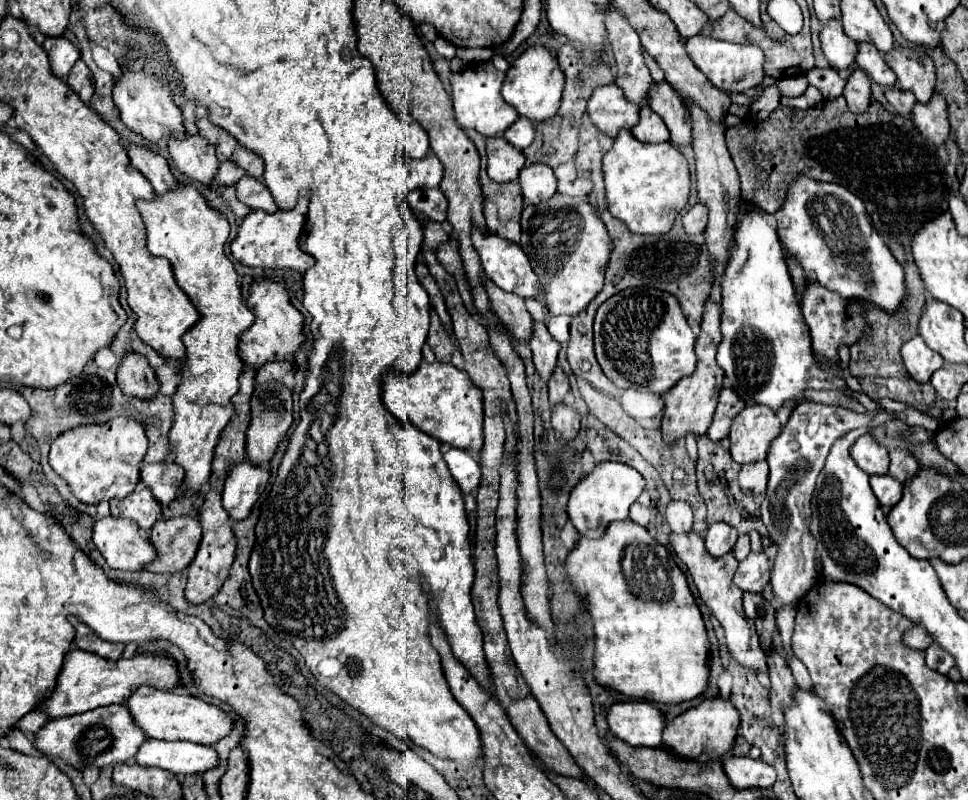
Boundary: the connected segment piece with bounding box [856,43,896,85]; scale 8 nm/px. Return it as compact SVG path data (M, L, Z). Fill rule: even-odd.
M858 43L856 65L862 71L866 71L870 75L870 79L874 79L876 83L882 83L882 85L896 83L896 75L892 73L892 69L888 69L886 61L882 59L882 55L878 53L878 49L872 43Z

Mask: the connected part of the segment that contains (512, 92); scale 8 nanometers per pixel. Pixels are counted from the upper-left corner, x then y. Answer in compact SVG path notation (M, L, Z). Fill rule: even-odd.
M534 45L534 47L528 47L506 71L502 97L508 105L512 105L518 111L520 117L526 117L532 123L538 123L556 115L560 107L562 89L564 89L564 73L558 61L552 57L552 53L546 47Z

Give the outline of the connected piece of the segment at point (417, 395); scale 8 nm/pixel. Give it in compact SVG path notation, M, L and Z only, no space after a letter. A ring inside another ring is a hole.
M422 361L418 371L412 375L386 375L382 385L384 405L398 419L412 423L424 433L448 443L454 449L476 451L482 449L482 389L478 389L470 377L456 369L452 363L426 363Z

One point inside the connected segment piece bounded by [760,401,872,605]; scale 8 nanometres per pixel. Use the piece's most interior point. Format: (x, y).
(797, 455)

